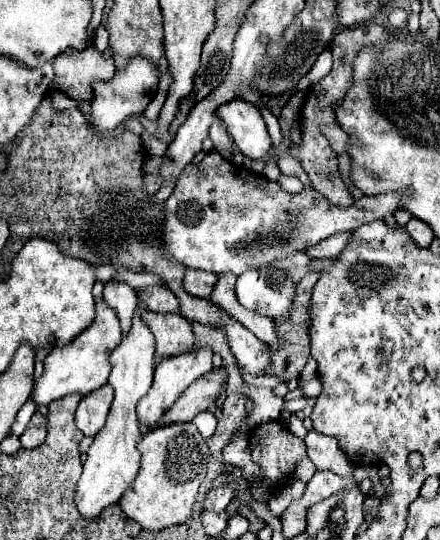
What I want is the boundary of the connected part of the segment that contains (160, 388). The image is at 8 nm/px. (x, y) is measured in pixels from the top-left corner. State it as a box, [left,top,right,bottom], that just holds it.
[137,349,213,429]

